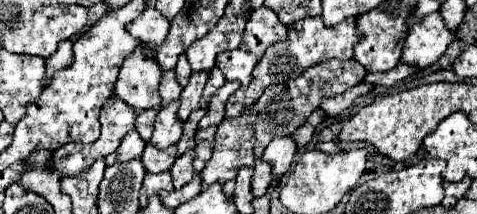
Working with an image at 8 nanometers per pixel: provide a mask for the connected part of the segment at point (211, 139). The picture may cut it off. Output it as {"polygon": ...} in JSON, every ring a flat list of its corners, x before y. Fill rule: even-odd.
{"polygon":[[211,125,207,129,199,129,195,133,195,159,193,159,193,169,195,173,199,173,205,163,209,161,211,153,213,153,213,143,215,143,215,131,217,127]]}

